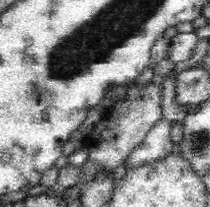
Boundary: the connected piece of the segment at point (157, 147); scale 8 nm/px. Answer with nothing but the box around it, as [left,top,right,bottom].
[124,119,176,170]

